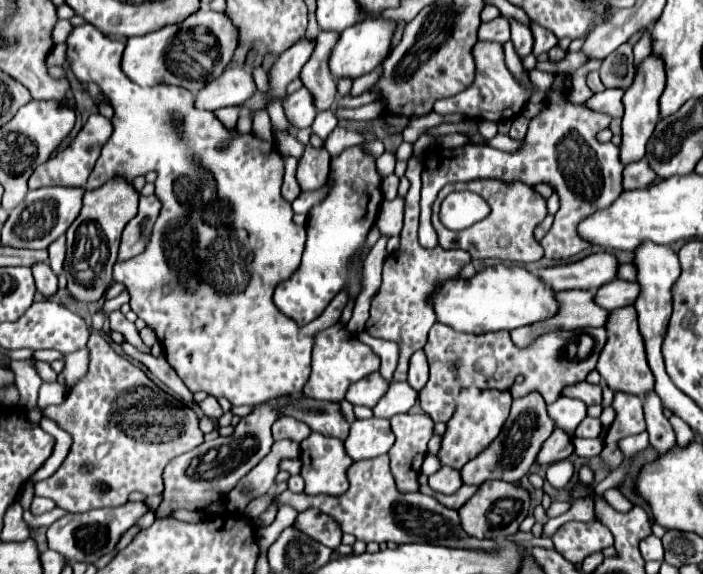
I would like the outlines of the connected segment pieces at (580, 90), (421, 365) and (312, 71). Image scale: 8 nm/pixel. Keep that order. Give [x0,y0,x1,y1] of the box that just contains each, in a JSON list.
[[568,60,603,104],[406,352,428,392],[300,32,338,112]]

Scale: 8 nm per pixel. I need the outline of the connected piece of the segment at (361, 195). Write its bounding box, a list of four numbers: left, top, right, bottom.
[274,144,384,326]

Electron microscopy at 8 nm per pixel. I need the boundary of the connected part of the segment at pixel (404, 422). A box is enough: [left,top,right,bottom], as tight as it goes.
[388,401,434,492]

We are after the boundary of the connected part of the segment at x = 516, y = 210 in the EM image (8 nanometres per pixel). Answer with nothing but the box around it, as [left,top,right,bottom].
[436,180,548,262]

